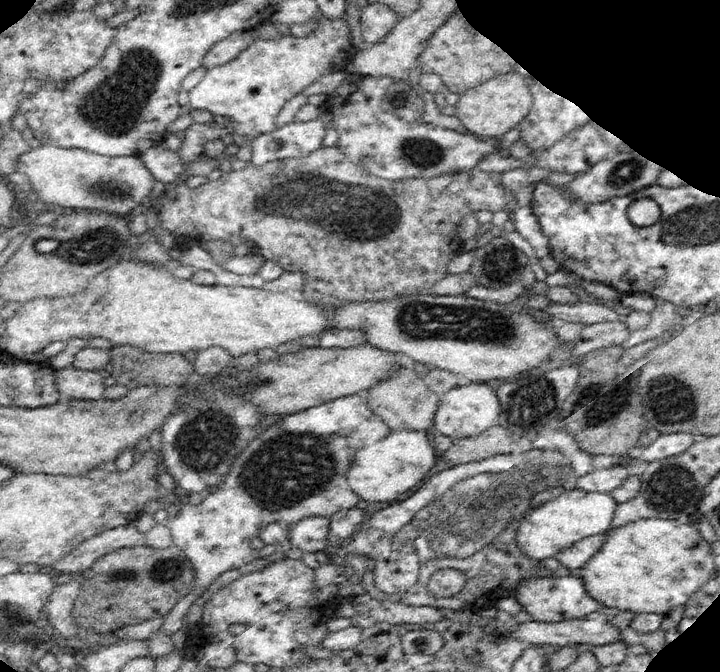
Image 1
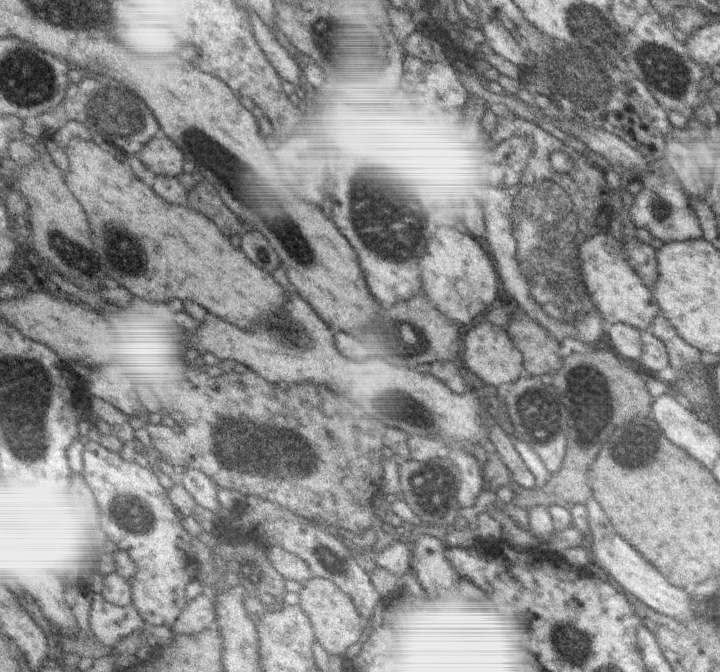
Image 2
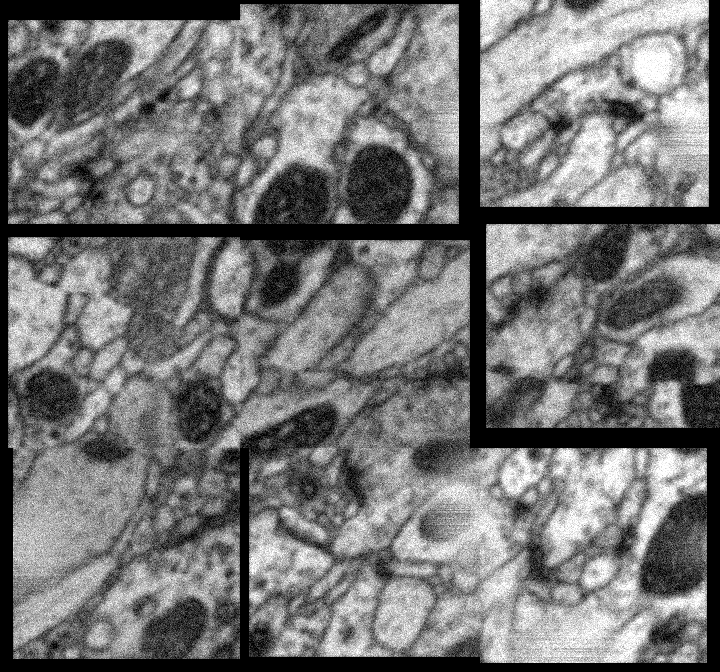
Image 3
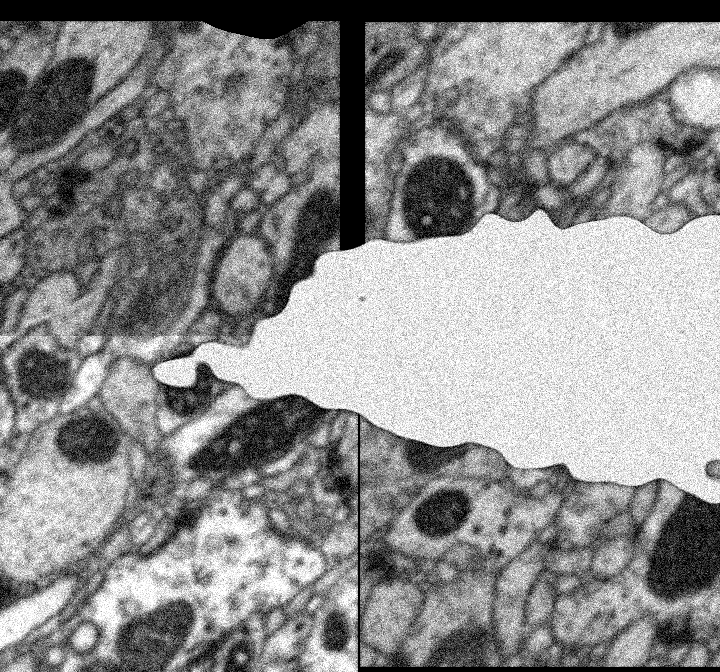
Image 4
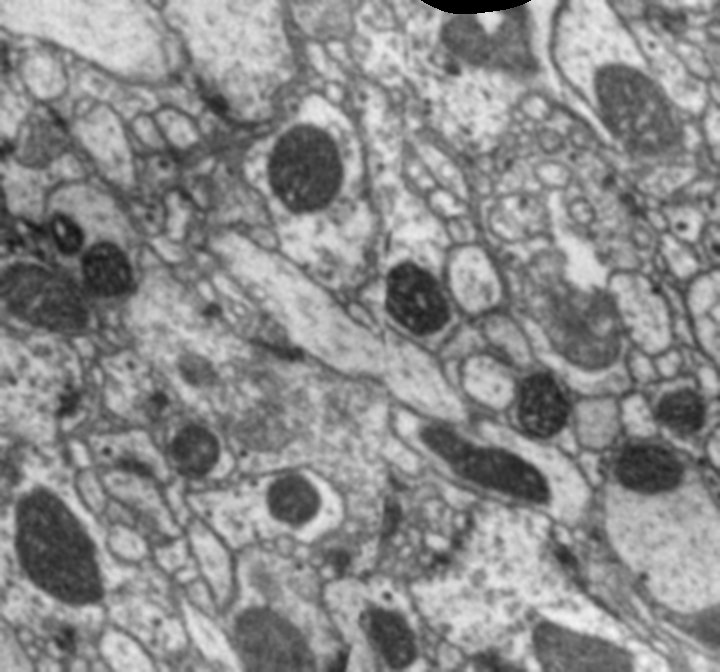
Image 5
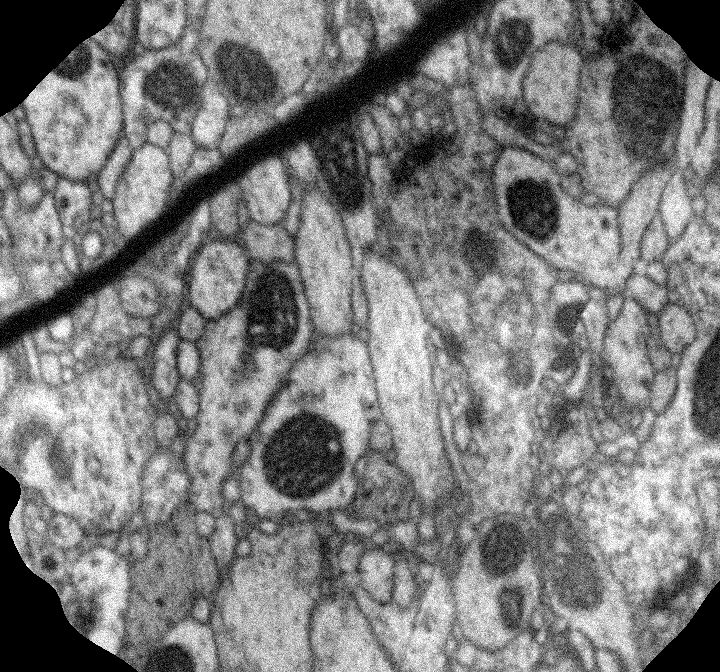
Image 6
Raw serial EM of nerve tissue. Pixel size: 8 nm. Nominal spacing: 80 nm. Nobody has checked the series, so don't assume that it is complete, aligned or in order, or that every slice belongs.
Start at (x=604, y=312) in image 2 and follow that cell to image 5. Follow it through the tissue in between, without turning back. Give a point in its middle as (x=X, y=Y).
(x=641, y=307)

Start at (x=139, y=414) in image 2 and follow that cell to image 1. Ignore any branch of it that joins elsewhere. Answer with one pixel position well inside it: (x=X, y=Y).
(x=166, y=165)

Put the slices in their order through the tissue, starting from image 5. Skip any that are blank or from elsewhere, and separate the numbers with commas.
5, 6, 4, 3, 1, 2

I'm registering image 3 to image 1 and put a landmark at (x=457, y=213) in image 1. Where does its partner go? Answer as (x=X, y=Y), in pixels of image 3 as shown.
(x=373, y=499)

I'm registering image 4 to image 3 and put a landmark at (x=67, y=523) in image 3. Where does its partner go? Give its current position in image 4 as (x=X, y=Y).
(x=51, y=525)

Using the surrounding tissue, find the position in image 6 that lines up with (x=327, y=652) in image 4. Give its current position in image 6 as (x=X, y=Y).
(x=525, y=11)

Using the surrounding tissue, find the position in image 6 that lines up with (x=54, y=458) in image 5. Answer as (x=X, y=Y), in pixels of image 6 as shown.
(x=670, y=440)

